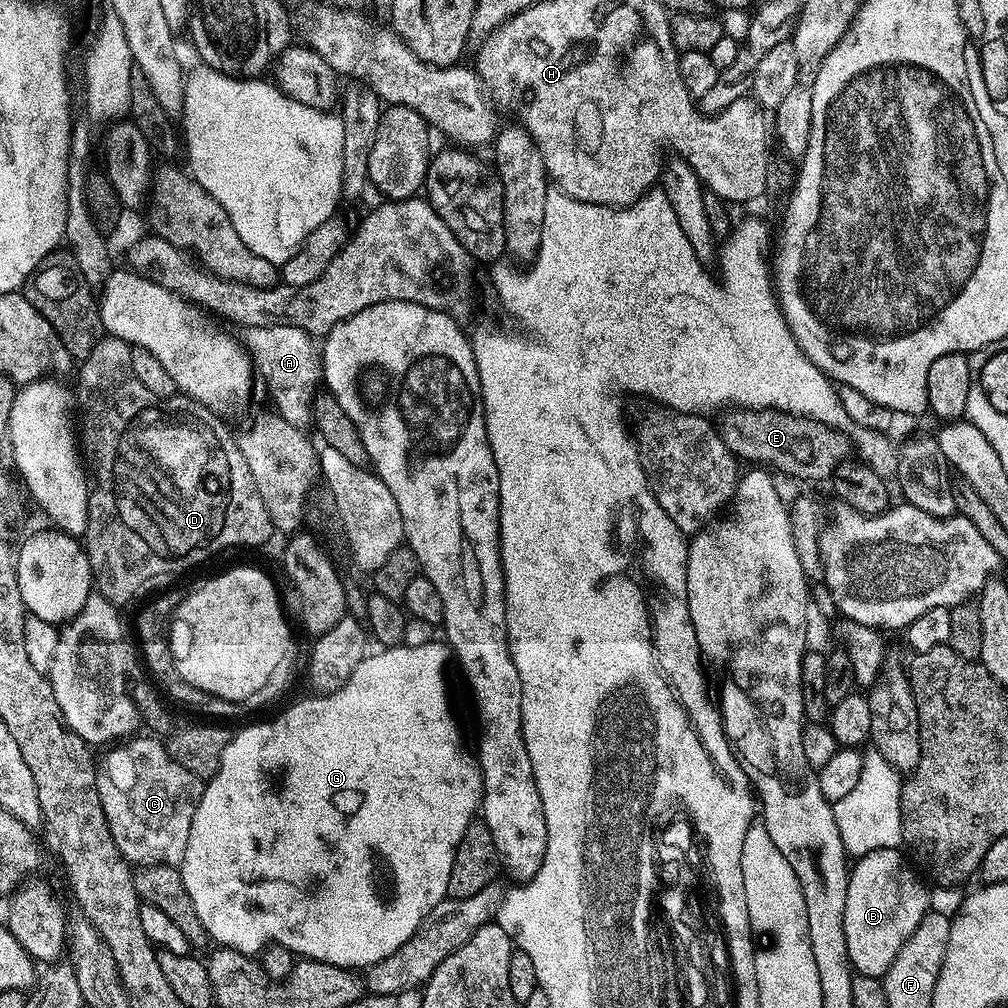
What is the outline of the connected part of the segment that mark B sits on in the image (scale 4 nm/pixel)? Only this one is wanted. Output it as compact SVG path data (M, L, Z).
M900 848L870 850L870 854L859 857L851 865L848 873L844 915L846 950L852 968L861 976L882 978L890 970L890 962L898 958L898 950L902 950L906 938L918 930L918 922L930 910L930 888L928 892L917 869L906 856L904 861L903 855Z

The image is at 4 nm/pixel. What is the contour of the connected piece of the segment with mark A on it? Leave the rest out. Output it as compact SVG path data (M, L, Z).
M285 324L246 328L242 335L245 344L243 347L250 357L255 375L264 379L264 384L276 403L275 411L286 422L290 422L290 426L307 429L312 422L312 397L322 380L322 360L317 345L316 348L312 345L313 337L301 328Z

